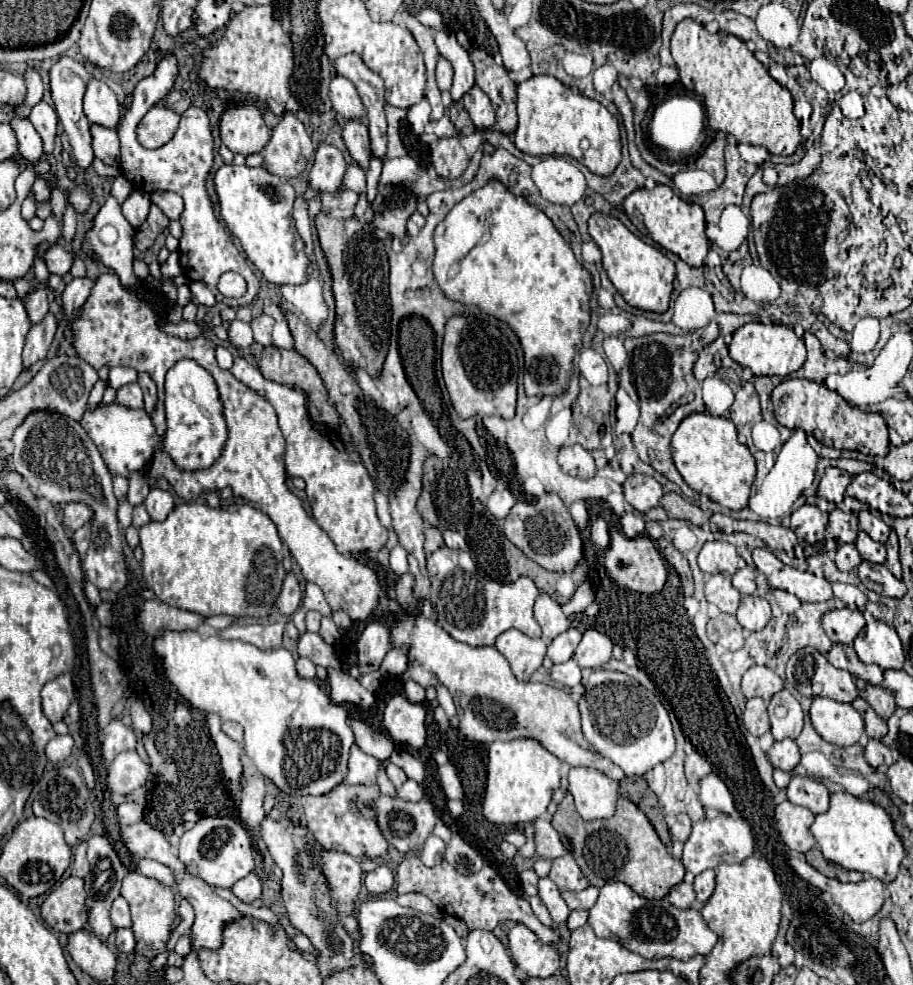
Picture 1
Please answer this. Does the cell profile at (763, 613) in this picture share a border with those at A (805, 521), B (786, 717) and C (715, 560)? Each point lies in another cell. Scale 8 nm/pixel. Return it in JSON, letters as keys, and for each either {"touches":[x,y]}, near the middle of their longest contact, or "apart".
{"A":"apart","B":"apart","C":"apart"}

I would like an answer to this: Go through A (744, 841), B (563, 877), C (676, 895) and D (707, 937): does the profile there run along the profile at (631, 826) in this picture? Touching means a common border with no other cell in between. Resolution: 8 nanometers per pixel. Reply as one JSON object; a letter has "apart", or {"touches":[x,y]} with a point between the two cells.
{"A":{"touches":[683,865]},"B":{"touches":[580,868]},"C":{"touches":[674,885]},"D":{"touches":[633,890]}}

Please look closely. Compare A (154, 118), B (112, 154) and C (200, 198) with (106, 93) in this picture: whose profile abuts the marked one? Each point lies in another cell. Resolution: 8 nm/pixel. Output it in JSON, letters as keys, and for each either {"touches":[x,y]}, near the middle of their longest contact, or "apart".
{"A":"apart","B":{"touches":[103,126]},"C":{"touches":[119,120]}}

